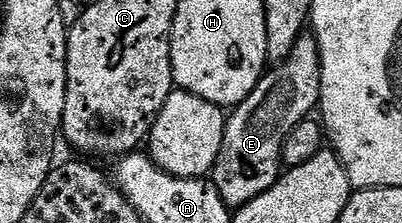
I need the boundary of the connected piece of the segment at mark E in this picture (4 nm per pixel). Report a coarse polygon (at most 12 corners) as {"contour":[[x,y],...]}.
{"contour":[[303,35],[228,114],[211,180],[230,207],[282,176],[287,135],[318,108]]}

